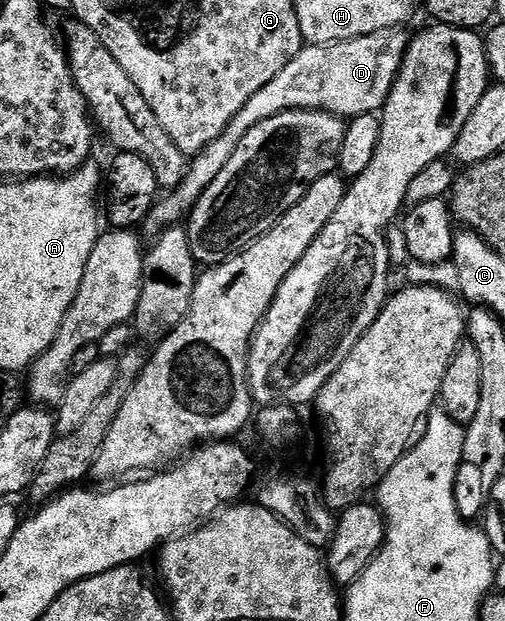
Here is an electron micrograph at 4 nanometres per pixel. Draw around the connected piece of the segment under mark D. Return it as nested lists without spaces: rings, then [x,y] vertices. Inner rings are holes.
[[[387,29],[374,35],[362,35],[358,39],[346,39],[338,43],[325,45],[305,44],[303,49],[258,91],[258,95],[250,98],[250,103],[230,119],[226,131],[222,135],[191,158],[188,172],[177,189],[161,196],[156,205],[148,213],[142,226],[143,232],[159,235],[166,227],[181,224],[191,214],[200,196],[214,183],[218,171],[230,163],[230,155],[242,143],[246,131],[266,119],[291,109],[321,109],[333,113],[335,117],[353,119],[368,114],[379,114],[384,108],[386,99],[396,82],[398,71],[404,62],[404,53],[408,49],[409,34],[400,29]]]

